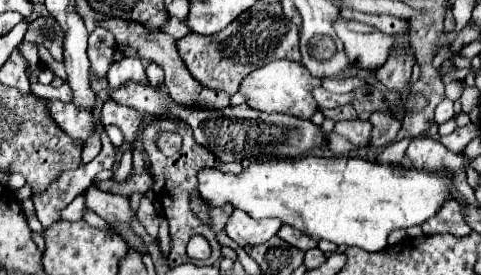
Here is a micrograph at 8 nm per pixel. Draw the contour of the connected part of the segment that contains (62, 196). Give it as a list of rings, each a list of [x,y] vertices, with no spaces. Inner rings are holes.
[[[101,134],[101,152],[90,162],[82,165],[77,170],[63,174],[63,178],[45,192],[45,196],[35,196],[35,210],[37,218],[43,224],[43,228],[55,224],[61,220],[61,212],[67,204],[73,202],[73,198],[92,185],[93,179],[101,170],[107,170],[115,162],[115,150],[107,134]]]

